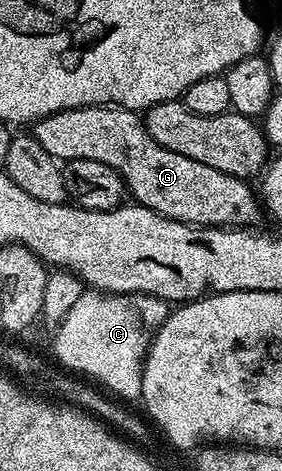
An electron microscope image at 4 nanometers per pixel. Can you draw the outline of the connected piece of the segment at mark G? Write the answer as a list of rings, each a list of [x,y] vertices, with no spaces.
[[[75,107],[59,111],[34,124],[36,140],[57,161],[85,159],[110,165],[124,179],[129,196],[141,207],[148,207],[159,215],[192,227],[251,228],[262,216],[262,203],[257,192],[248,188],[243,179],[218,173],[210,165],[190,161],[182,153],[162,149],[146,129],[137,112],[124,107]]]

